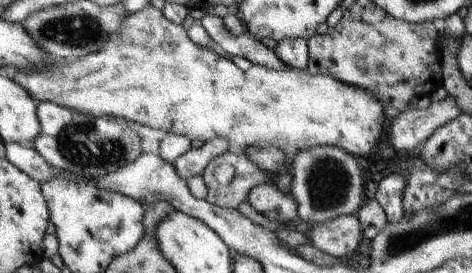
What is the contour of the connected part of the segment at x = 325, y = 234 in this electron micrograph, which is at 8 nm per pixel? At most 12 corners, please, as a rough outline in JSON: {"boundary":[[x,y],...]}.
{"boundary":[[357,215],[311,225],[311,245],[350,257],[363,243]]}

